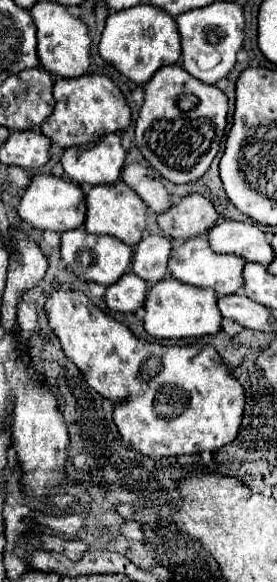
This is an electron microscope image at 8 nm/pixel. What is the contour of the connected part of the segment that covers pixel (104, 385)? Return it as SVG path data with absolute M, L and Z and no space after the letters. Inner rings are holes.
M56 291L46 301L46 315L52 331L58 335L64 355L82 371L88 385L102 397L114 401L114 423L126 443L146 457L178 457L202 451L218 451L238 435L244 411L244 389L220 361L210 345L166 347L140 341L128 327L94 307L80 291Z

